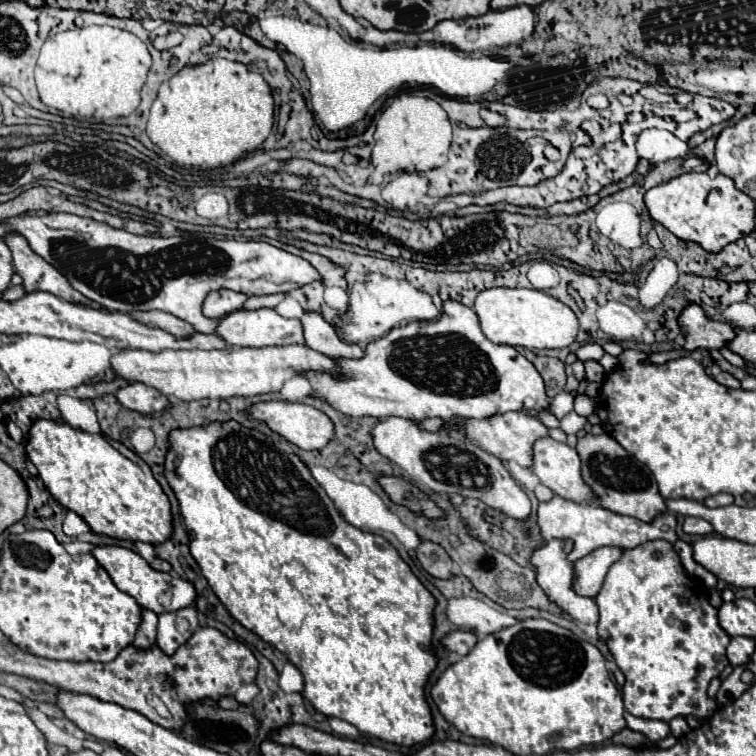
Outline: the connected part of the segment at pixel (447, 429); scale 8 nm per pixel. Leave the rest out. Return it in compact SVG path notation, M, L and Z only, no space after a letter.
M505 412L505 414L493 414L493 418L449 418L447 424L441 428L445 434L463 434L469 442L475 446L481 446L485 452L497 456L499 460L515 460L519 466L531 466L533 458L533 442L541 436L547 436L547 428L535 418L521 412Z

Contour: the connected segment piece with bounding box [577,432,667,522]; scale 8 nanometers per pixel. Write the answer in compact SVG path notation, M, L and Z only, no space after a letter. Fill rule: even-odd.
M583 434L577 440L577 454L581 458L581 476L585 484L593 490L593 496L599 504L615 514L625 514L639 518L643 522L651 522L657 514L665 512L665 500L657 490L657 482L653 472L643 464L637 462L613 436L609 434Z

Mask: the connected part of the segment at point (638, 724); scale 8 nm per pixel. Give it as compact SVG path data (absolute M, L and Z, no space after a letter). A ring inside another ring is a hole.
M625 712L625 720L627 720L629 730L641 732L641 734L645 734L649 740L653 740L653 742L657 742L657 740L661 740L661 738L665 738L665 736L671 734L669 724L667 724L667 722L661 722L661 720L637 718L637 716L629 714L629 712Z

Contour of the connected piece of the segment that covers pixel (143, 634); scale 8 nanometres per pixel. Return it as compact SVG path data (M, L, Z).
M143 610L141 624L137 628L133 646L135 648L151 648L155 644L155 636L157 636L157 614L153 614L151 610Z

